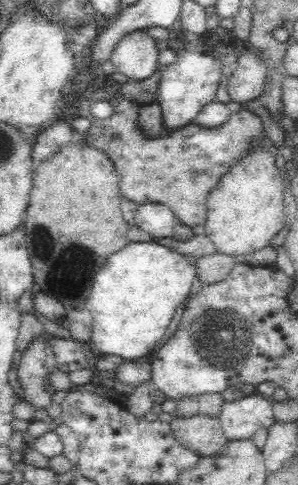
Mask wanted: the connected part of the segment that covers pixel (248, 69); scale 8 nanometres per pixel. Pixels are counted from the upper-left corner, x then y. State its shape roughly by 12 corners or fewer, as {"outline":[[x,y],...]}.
{"outline":[[253,53],[238,58],[227,80],[231,101],[246,103],[264,91],[266,67]]}

